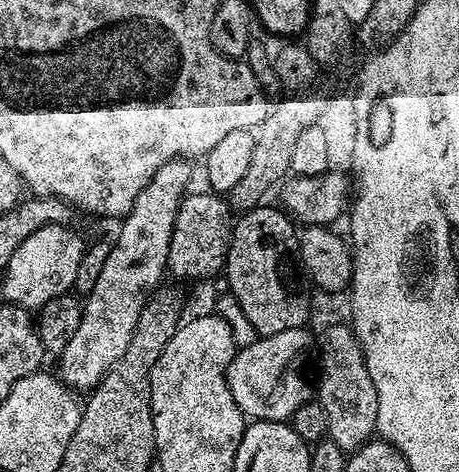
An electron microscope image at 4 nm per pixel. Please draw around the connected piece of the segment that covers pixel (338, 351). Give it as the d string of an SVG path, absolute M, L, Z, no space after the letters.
M339 322L321 333L320 338L320 376L318 378L318 390L316 386L316 400L324 408L327 437L340 446L341 450L351 454L371 441L377 431L376 413L377 397L376 386L368 373L366 355L362 350L358 338L353 329L345 323Z

